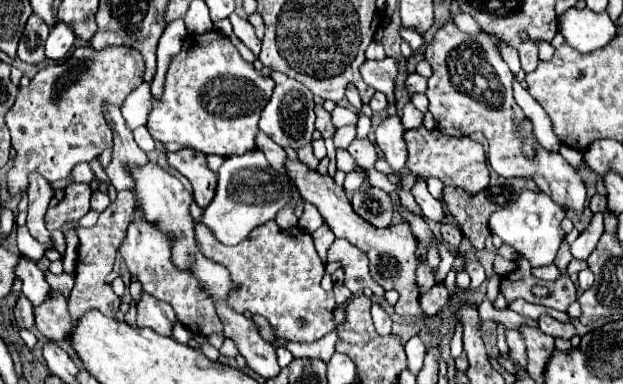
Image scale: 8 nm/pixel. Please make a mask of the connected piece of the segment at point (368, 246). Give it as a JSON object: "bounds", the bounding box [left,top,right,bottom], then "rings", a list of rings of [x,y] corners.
{"bounds":[287,159,431,321],"rings":[[[287,159],[287,173],[289,177],[295,181],[301,197],[307,203],[313,203],[321,217],[327,221],[327,225],[331,227],[331,231],[335,233],[335,237],[343,237],[347,241],[351,241],[353,245],[357,245],[361,251],[367,253],[369,257],[369,273],[371,277],[385,289],[395,289],[399,293],[399,301],[395,305],[395,313],[401,315],[405,321],[413,321],[415,319],[431,319],[429,315],[423,313],[421,305],[419,305],[419,287],[417,287],[417,267],[419,267],[419,259],[415,257],[415,249],[417,249],[417,237],[411,233],[409,225],[405,221],[395,223],[391,227],[385,229],[377,229],[373,225],[367,225],[367,221],[363,221],[359,215],[355,215],[355,211],[351,209],[349,197],[345,195],[345,191],[341,187],[335,185],[335,181],[327,175],[319,175],[317,171],[311,171],[307,165],[303,165],[299,159],[291,161]]]}

